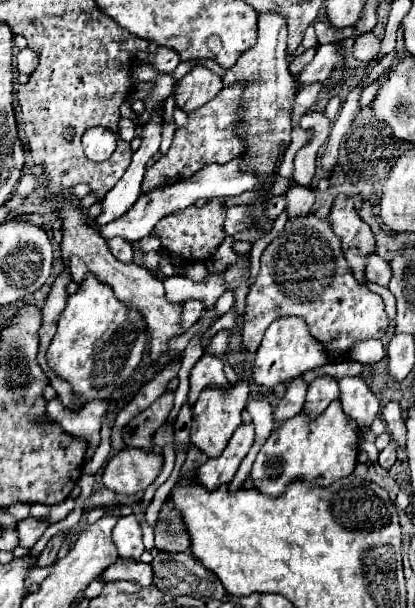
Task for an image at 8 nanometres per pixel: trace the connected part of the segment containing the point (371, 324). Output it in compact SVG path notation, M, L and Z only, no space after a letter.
M313 214L297 222L287 222L285 230L265 248L259 276L245 302L245 348L255 352L267 326L279 316L305 318L313 338L323 342L325 352L337 356L337 360L347 360L347 352L355 342L381 338L389 326L381 296L355 280L343 258L339 238L331 232L327 220L317 220Z

